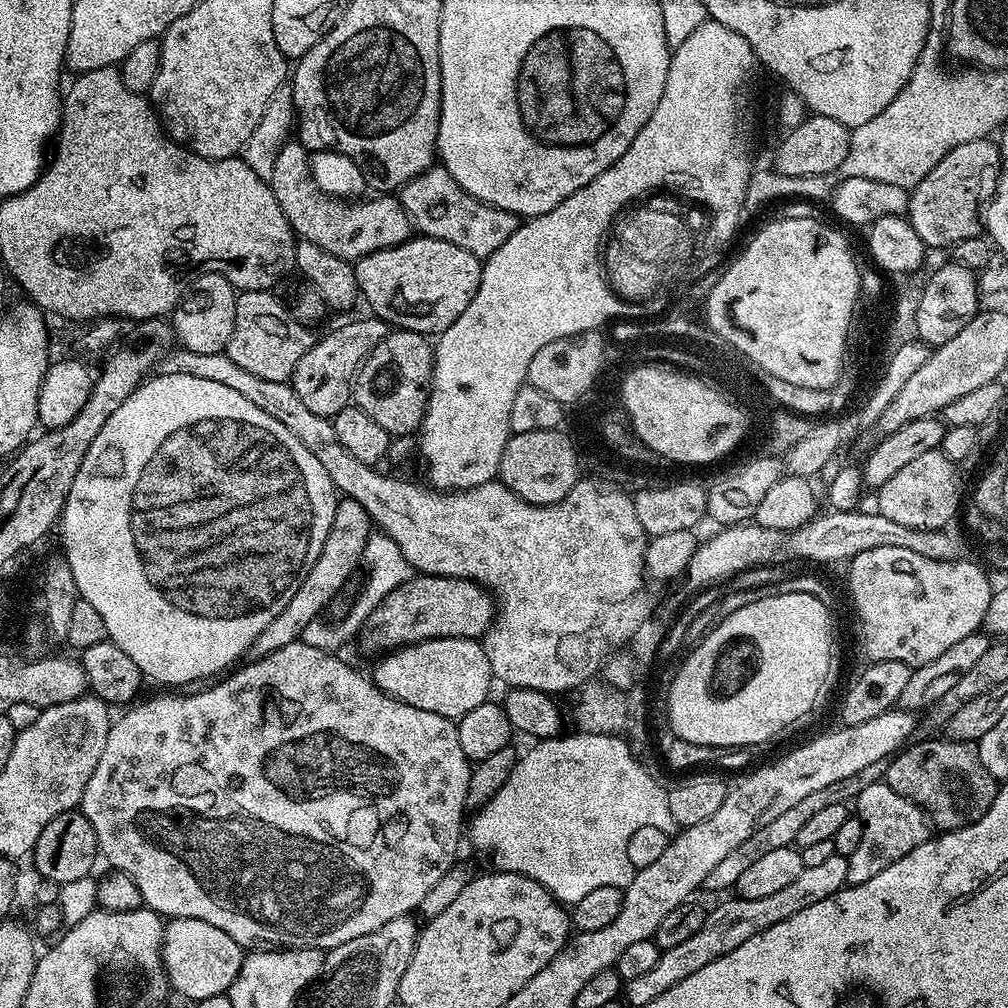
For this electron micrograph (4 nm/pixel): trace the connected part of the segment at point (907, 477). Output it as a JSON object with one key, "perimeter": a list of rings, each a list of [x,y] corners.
{"perimeter":[[[939,448],[914,458],[907,466],[902,466],[886,486],[875,493],[875,507],[886,518],[901,526],[910,526],[914,530],[947,529],[948,524],[958,516],[959,504],[955,502],[958,496],[957,487],[952,484],[952,477],[958,474],[957,465]]]}

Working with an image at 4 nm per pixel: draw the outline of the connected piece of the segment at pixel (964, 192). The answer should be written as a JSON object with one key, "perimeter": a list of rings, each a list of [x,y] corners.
{"perimeter":[[[985,138],[974,142],[962,142],[962,146],[954,146],[930,174],[911,189],[908,197],[906,219],[914,226],[918,238],[922,238],[925,249],[944,248],[953,246],[963,239],[974,238],[982,232],[982,206],[996,194],[996,183],[1000,177],[1000,146],[995,139]]]}

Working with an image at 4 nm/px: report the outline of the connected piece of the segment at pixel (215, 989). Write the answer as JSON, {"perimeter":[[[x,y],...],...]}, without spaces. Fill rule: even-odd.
{"perimeter":[[[198,918],[169,919],[164,925],[160,953],[171,991],[181,992],[189,1002],[225,995],[234,978],[238,978],[246,955],[245,949],[226,930],[218,930],[210,922],[198,922]]]}

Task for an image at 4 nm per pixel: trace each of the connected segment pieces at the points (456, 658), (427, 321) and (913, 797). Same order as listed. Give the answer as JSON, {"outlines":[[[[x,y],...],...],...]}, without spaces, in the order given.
{"outlines":[[[[434,638],[422,640],[417,644],[405,644],[403,648],[389,651],[370,672],[370,677],[387,696],[406,702],[418,710],[430,710],[430,714],[442,714],[446,718],[459,721],[460,717],[470,714],[474,706],[482,706],[489,699],[488,691],[494,685],[494,677],[490,670],[490,660],[486,658],[486,650],[480,640],[466,638]]],[[[423,234],[413,235],[412,239],[393,248],[366,254],[366,258],[355,261],[354,267],[359,295],[372,307],[369,308],[371,315],[383,320],[393,329],[419,332],[429,338],[454,326],[458,314],[470,306],[470,298],[478,294],[484,269],[481,257],[470,254],[470,250],[462,250],[462,246],[454,246],[454,242],[442,242]]],[[[917,739],[901,748],[887,761],[882,780],[883,783],[890,786],[890,790],[902,794],[902,798],[923,808],[928,814],[929,821],[937,829],[965,828],[978,822],[978,818],[982,818],[982,814],[986,814],[986,810],[990,810],[998,791],[998,782],[988,773],[986,766],[982,766],[982,758],[973,741],[943,739],[920,741]]]]}

